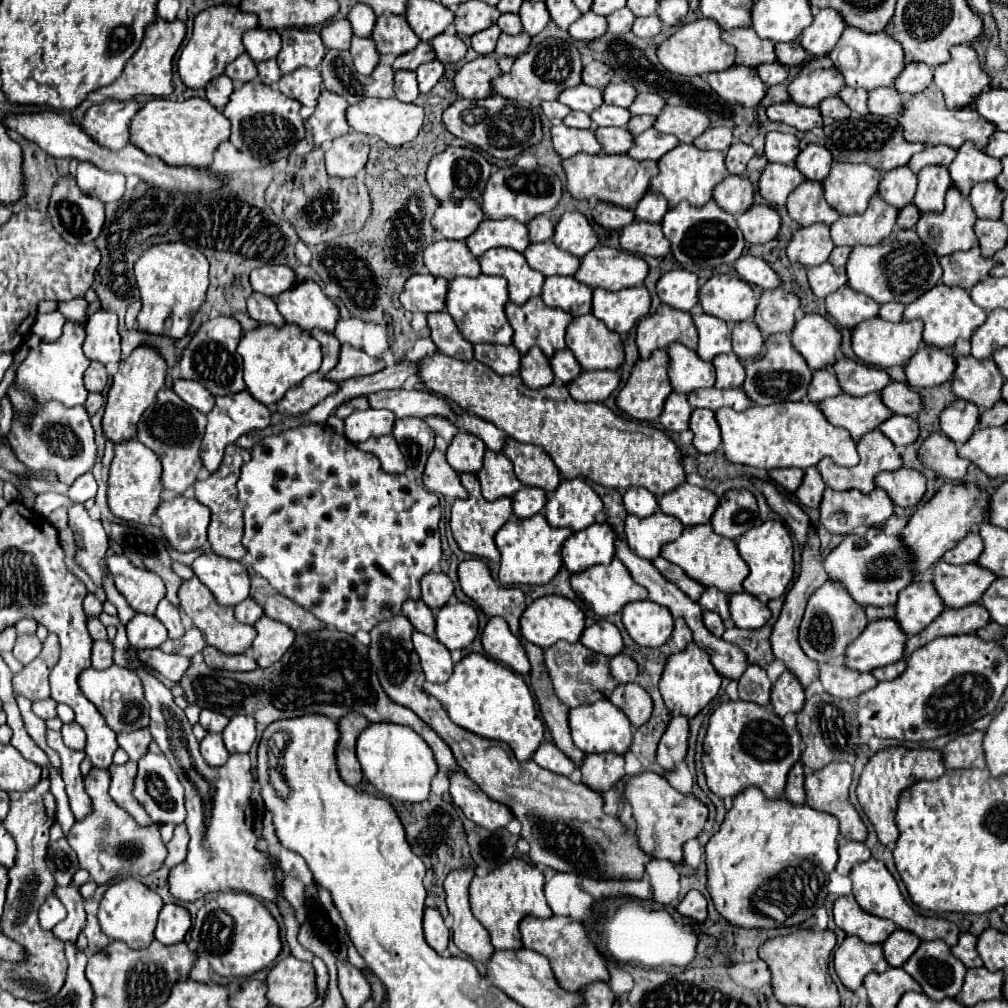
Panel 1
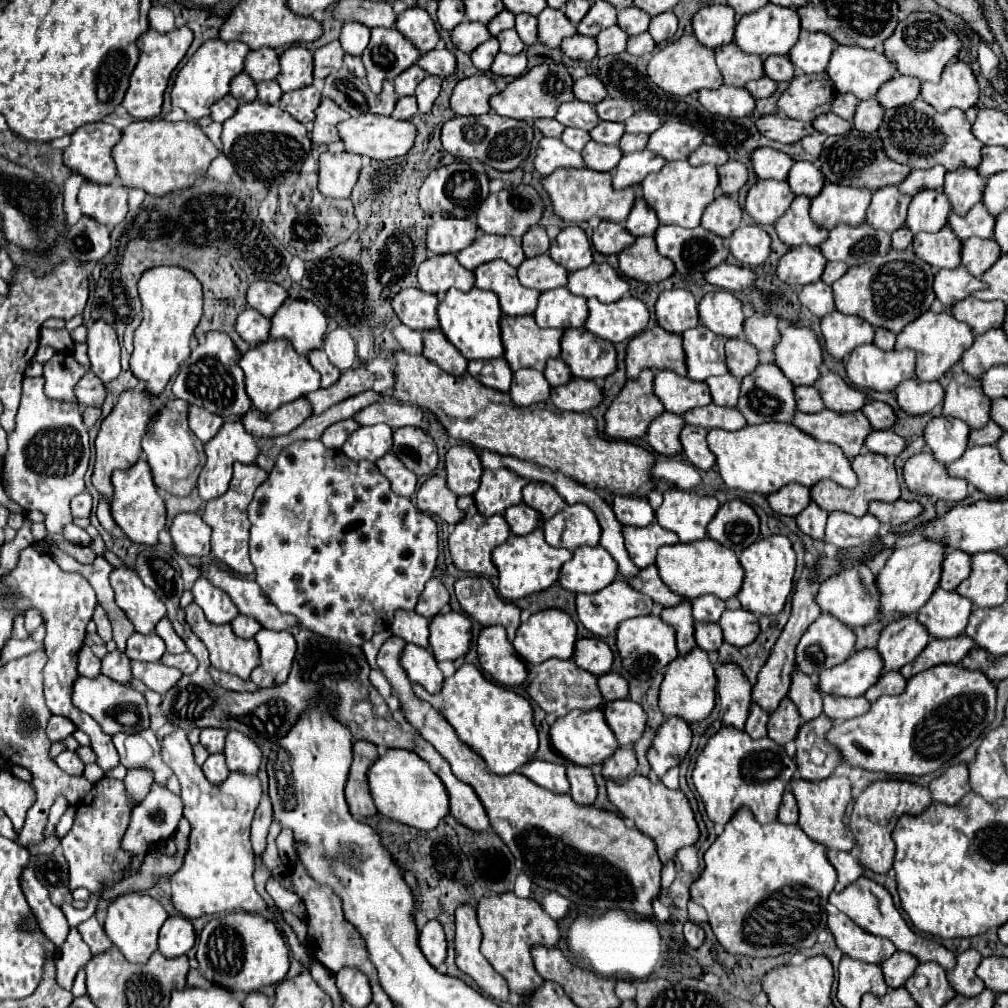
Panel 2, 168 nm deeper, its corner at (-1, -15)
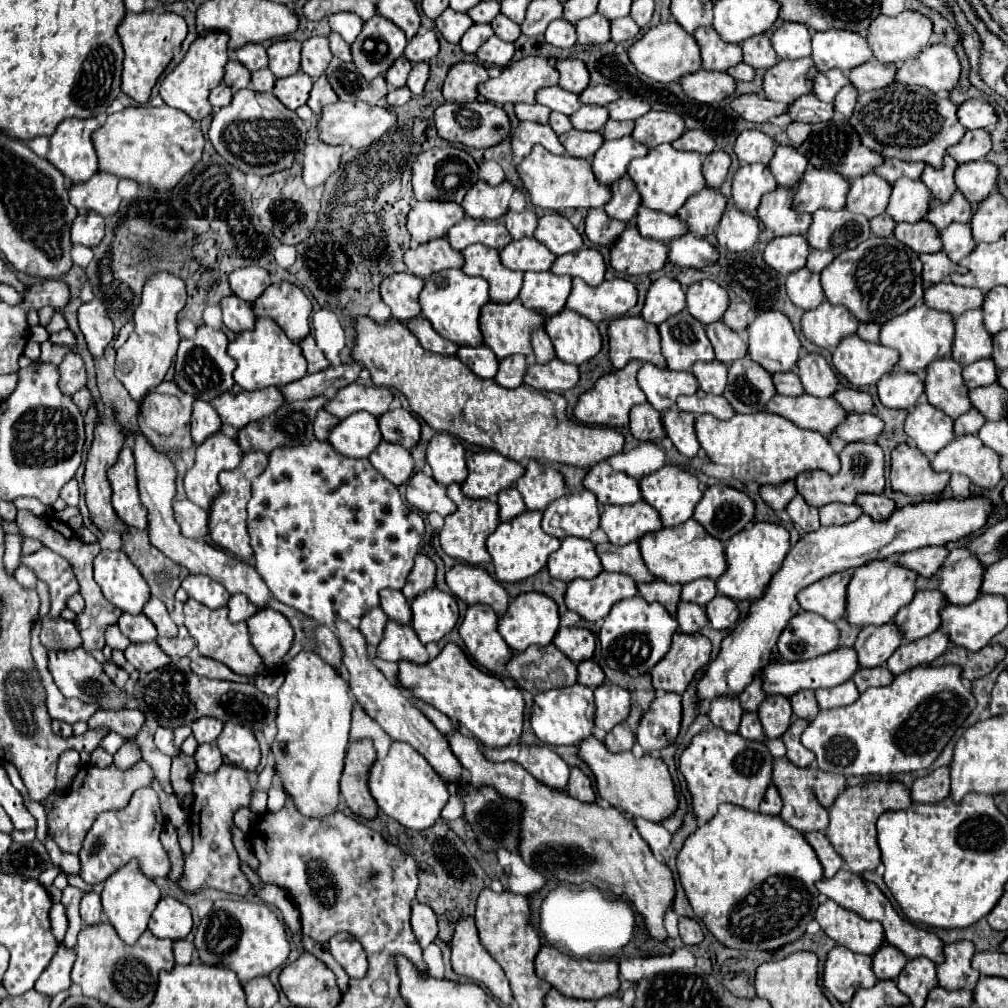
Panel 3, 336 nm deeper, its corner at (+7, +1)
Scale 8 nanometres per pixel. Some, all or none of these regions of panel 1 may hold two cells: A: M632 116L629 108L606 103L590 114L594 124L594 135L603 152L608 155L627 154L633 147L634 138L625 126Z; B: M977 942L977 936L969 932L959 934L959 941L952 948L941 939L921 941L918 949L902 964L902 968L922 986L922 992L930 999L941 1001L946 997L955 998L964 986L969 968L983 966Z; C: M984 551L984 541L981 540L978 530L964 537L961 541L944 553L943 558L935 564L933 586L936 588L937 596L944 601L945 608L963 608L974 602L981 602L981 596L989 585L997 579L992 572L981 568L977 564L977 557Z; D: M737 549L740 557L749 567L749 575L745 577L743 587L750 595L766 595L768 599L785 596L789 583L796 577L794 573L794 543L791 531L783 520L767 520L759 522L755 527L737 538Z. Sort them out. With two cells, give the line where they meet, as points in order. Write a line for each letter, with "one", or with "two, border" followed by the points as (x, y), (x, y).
A: two, border (625, 126), (597, 125), (594, 127)
B: two, border (951, 948), (951, 952), (969, 967)
C: two, border (942, 560), (952, 564), (976, 562)
D: one

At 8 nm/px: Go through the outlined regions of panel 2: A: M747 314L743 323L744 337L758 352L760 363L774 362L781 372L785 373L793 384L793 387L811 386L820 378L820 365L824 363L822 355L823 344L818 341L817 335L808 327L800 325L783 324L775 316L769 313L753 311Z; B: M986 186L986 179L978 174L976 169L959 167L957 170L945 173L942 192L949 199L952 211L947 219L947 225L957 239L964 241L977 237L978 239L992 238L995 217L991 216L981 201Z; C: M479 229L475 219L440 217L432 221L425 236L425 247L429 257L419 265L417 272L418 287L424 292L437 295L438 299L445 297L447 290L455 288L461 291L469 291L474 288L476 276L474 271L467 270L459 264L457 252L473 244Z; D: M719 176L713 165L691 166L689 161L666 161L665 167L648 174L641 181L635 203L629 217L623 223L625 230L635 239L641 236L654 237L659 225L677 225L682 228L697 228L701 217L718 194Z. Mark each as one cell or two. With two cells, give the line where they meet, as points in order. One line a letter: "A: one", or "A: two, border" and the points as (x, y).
A: two, border (782, 323), (779, 326), (779, 339), (772, 348), (773, 360)
B: two, border (980, 201), (975, 203), (963, 215), (952, 211)
C: two, border (456, 254), (441, 253), (429, 256)
D: two, border (638, 191), (656, 214), (660, 224)

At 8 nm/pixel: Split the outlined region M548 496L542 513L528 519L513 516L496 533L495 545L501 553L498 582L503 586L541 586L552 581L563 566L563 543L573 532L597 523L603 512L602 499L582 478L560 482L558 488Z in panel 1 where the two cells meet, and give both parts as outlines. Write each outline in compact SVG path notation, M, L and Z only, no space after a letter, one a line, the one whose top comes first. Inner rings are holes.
M582 478L560 482L548 496L542 513L552 528L582 531L597 523L603 512L602 499Z
M543 513L528 519L513 516L495 535L495 545L501 553L498 582L503 586L546 585L563 566L561 549L570 535L571 529L552 528Z

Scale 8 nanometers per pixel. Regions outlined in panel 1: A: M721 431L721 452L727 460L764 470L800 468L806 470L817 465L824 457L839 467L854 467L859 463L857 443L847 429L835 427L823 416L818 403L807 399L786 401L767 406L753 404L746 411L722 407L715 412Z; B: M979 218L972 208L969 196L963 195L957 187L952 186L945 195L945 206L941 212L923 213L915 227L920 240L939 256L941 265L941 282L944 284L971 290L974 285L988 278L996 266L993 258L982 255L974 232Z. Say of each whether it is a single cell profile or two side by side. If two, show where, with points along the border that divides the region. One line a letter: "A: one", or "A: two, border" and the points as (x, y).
A: one
B: two, border (977, 245), (965, 250), (945, 254), (939, 258)

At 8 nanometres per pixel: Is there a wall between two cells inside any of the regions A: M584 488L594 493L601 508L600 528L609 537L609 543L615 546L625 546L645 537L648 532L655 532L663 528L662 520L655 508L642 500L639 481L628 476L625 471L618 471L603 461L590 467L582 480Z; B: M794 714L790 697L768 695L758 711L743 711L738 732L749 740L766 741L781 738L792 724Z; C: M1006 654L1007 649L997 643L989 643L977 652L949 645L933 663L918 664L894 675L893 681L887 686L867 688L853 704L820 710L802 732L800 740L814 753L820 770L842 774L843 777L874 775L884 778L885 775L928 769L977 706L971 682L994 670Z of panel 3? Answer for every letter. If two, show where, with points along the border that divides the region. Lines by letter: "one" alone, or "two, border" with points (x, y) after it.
A: two, border (641, 499), (635, 503), (625, 505), (605, 504), (602, 507)
B: two, border (758, 711), (757, 715), (766, 739)
C: two, border (931, 664), (956, 663), (962, 670), (962, 676), (970, 682)

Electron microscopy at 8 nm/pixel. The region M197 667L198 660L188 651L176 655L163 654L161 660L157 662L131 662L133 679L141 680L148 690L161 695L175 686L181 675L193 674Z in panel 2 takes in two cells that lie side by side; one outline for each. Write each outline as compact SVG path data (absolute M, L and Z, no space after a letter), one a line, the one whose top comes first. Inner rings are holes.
M185 651L184 654L163 654L161 660L165 666L178 668L182 675L193 674L198 667L198 660L191 652Z
M132 661L131 671L133 679L141 680L148 690L161 695L166 694L172 686L175 686L182 675L178 668L165 666L161 661Z

